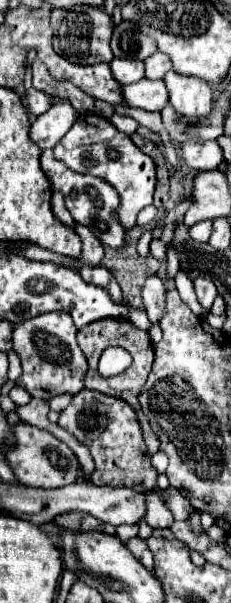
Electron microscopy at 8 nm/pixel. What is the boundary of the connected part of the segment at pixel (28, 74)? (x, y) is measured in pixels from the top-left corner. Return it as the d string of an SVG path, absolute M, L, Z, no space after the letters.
M28 58L25 60L25 78L23 82L23 86L25 86L25 96L27 96L27 102L29 102L29 110L31 110L31 114L35 114L35 116L41 116L41 114L45 114L51 106L53 106L53 100L51 100L51 96L49 94L45 94L45 92L41 92L41 90L35 90L32 85L32 69L29 64Z

